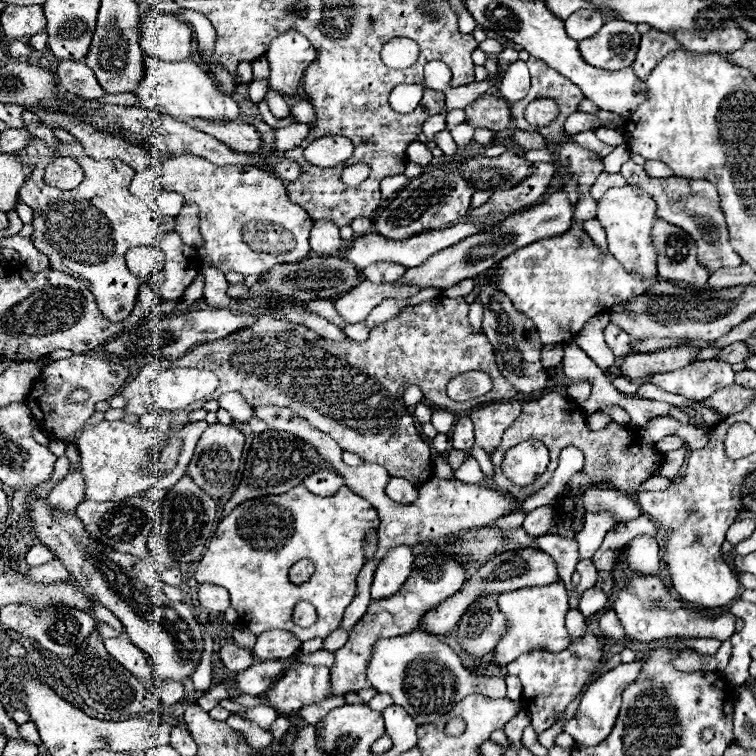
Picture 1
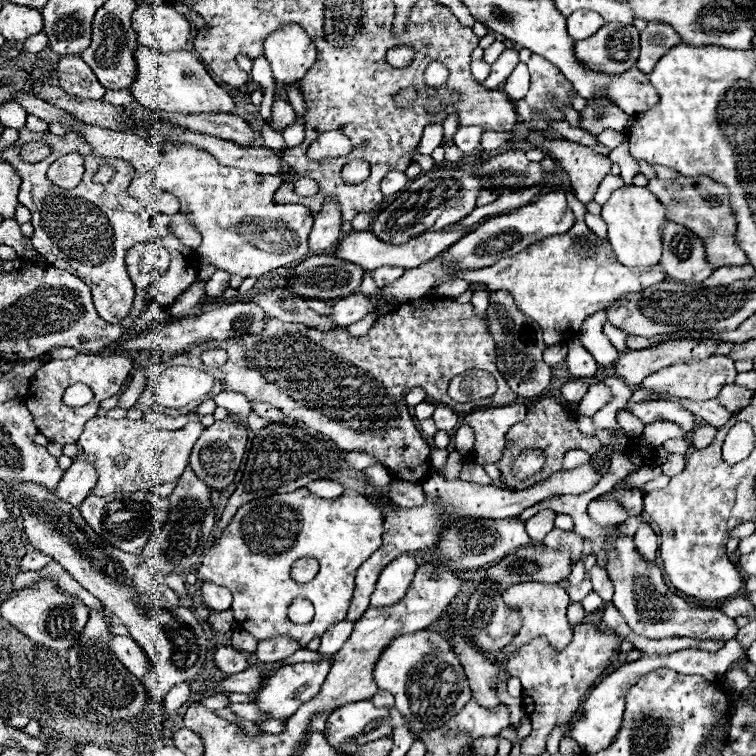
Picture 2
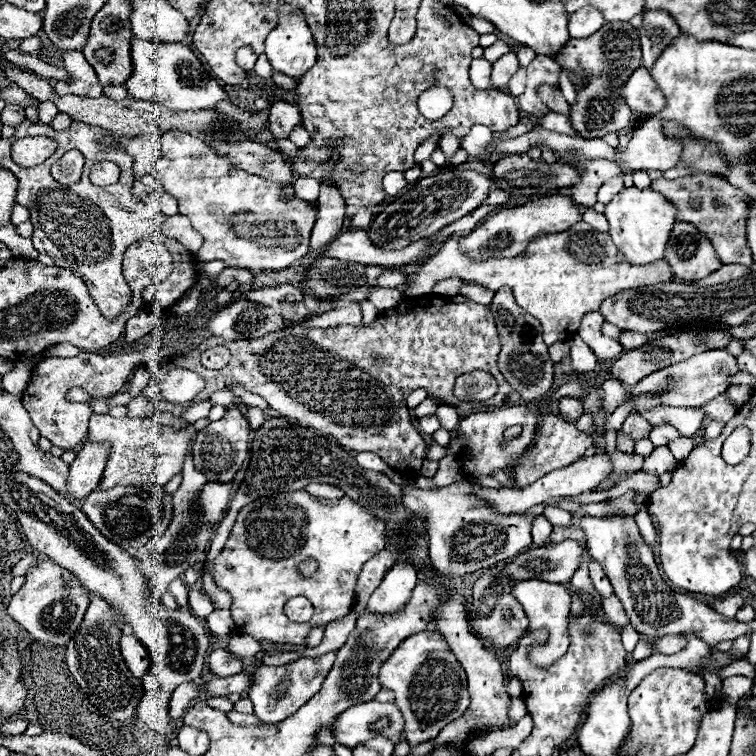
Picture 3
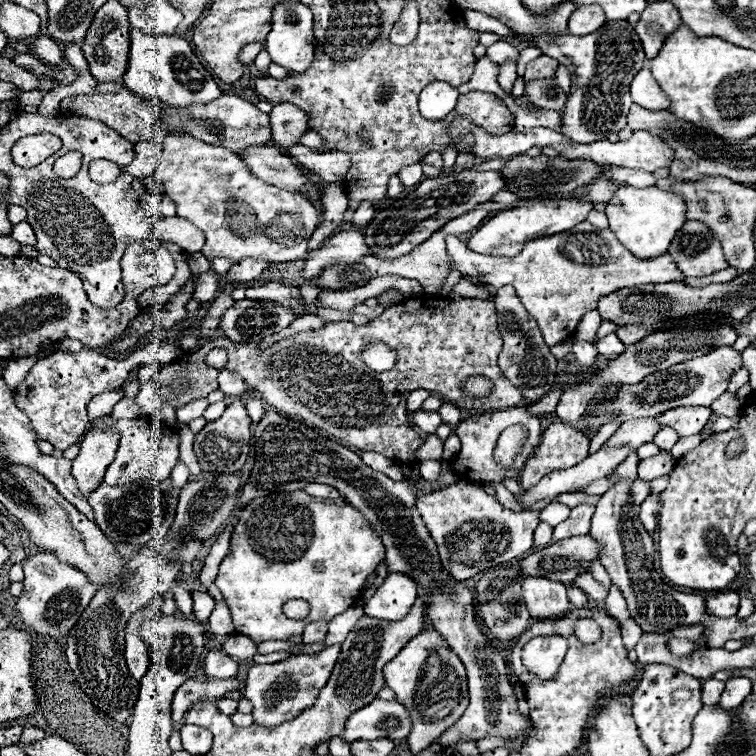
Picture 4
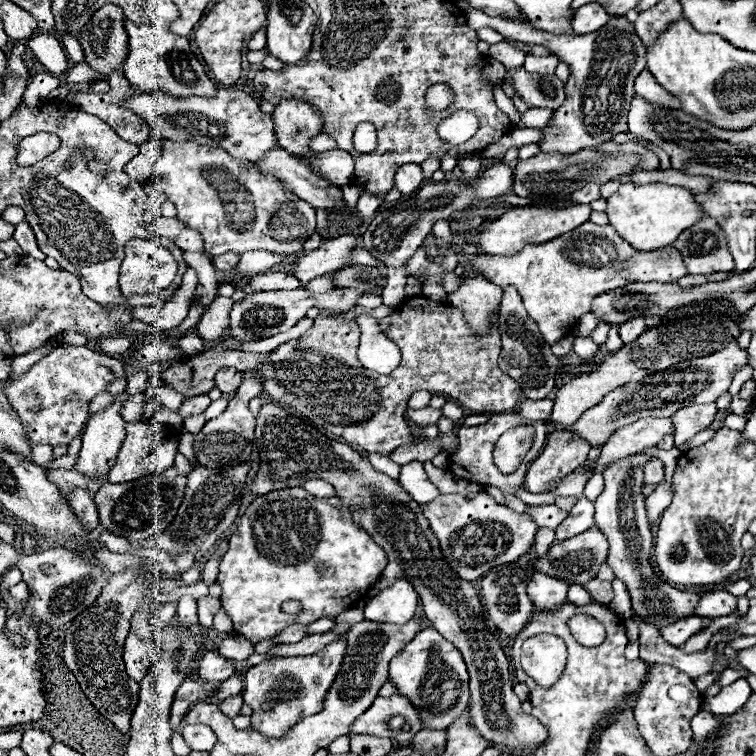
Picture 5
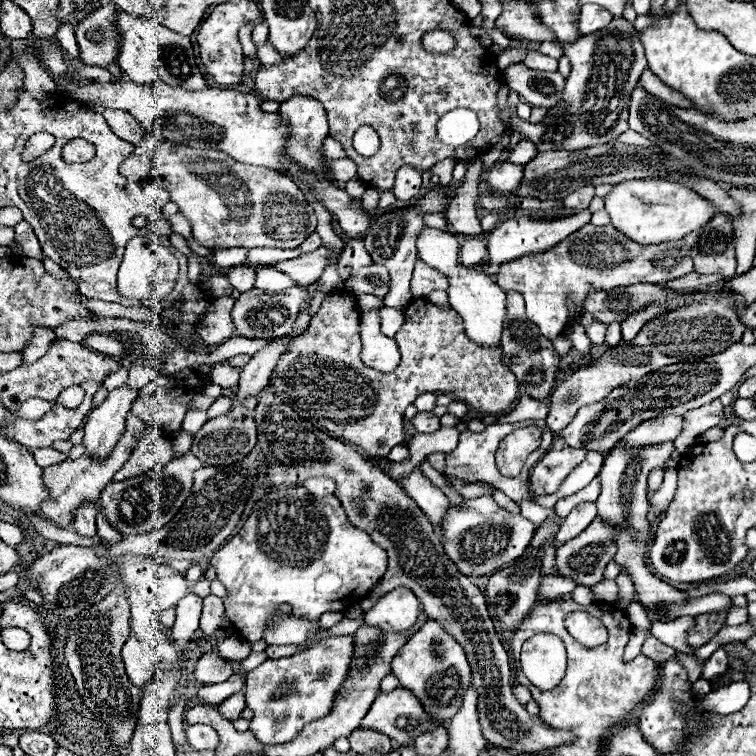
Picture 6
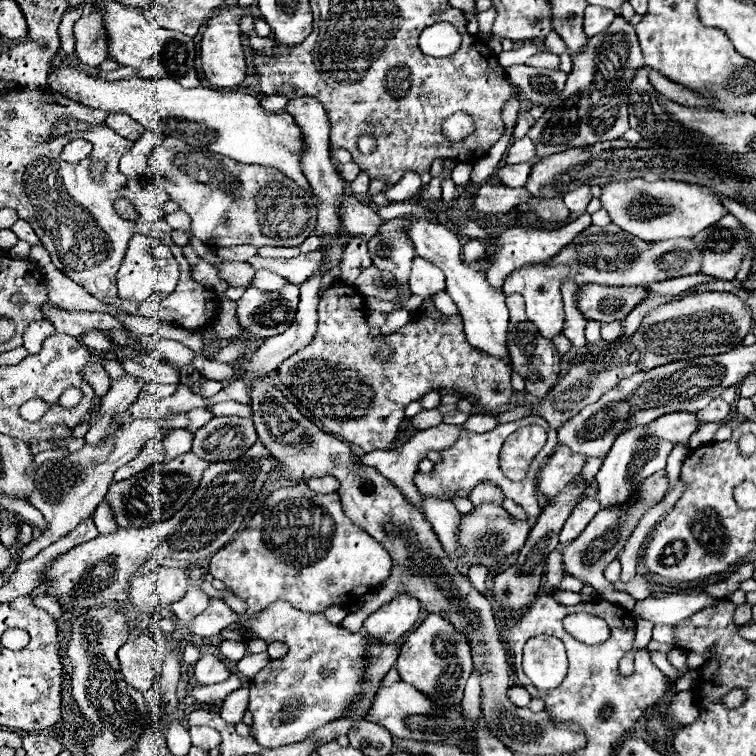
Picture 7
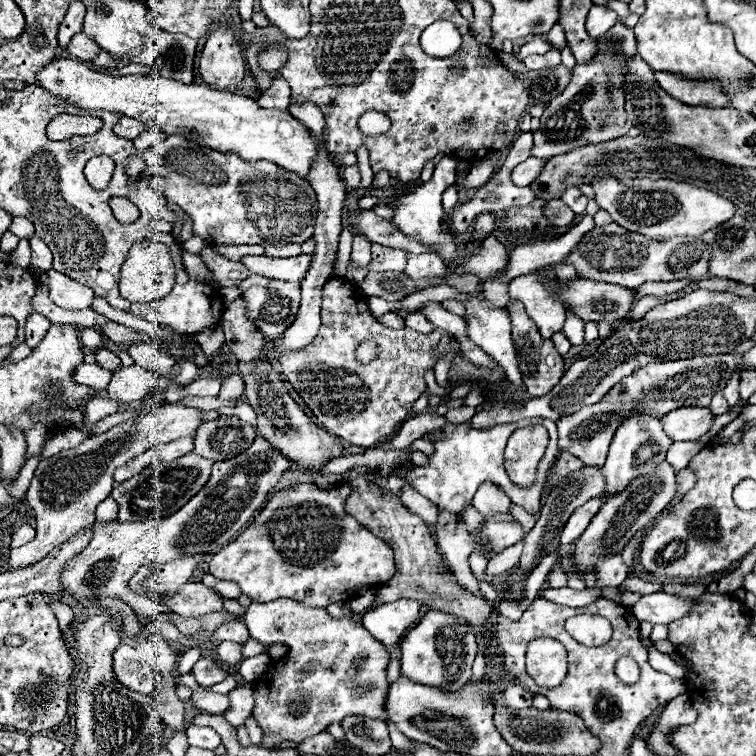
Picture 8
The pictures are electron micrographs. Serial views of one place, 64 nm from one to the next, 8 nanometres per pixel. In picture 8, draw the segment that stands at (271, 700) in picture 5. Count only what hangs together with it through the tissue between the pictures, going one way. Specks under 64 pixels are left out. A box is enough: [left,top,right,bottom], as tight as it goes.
[244,598,394,748]

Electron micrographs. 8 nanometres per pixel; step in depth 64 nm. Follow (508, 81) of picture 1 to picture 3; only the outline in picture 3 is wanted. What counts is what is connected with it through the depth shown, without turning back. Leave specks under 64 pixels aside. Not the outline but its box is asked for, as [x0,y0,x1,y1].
[508,70,526,98]

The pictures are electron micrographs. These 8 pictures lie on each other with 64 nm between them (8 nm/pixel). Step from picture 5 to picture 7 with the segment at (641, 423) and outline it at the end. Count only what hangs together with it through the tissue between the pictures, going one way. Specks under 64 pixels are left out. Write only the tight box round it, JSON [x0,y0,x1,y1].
[646,412,702,444]

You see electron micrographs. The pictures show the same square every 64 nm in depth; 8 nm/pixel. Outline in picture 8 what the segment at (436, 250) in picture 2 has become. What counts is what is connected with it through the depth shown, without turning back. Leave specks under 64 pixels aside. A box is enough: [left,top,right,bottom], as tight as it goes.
[240,256,312,282]

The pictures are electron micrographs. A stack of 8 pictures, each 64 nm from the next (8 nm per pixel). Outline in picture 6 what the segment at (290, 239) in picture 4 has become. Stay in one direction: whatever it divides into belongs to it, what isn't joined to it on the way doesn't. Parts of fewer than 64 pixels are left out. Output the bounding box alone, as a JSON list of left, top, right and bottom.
[152,140,316,248]

